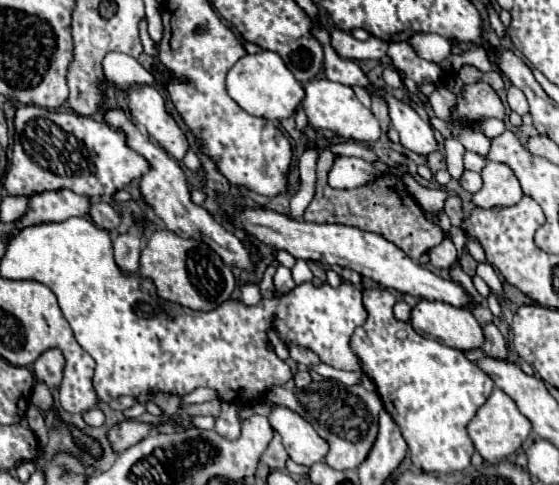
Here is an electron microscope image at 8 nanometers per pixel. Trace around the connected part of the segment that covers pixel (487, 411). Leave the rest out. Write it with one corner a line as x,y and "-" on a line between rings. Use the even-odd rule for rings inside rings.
497,387
493,389
487,403
477,411
477,415
467,425
467,433
473,441
475,451
479,451
487,463
497,463
515,455
521,449
523,441
527,439
529,431
531,431
531,423
527,421
527,417
517,409
515,401

